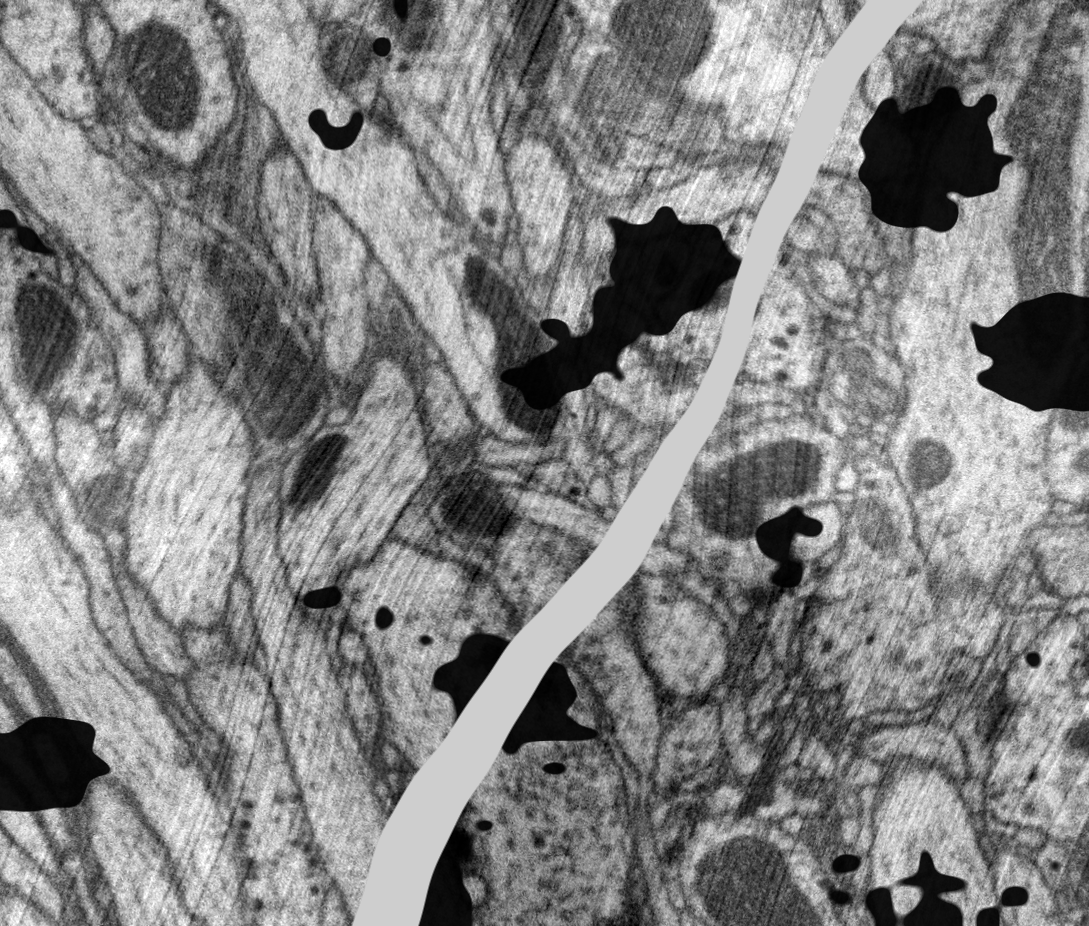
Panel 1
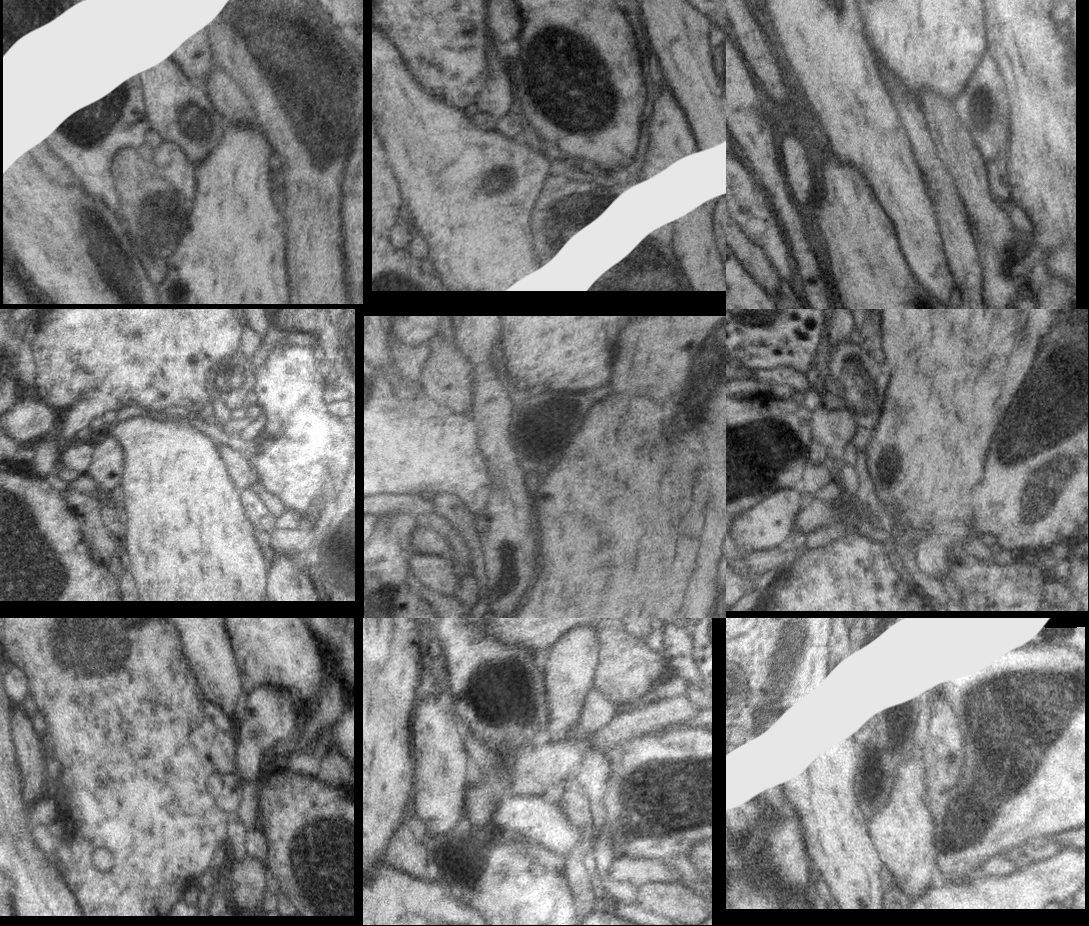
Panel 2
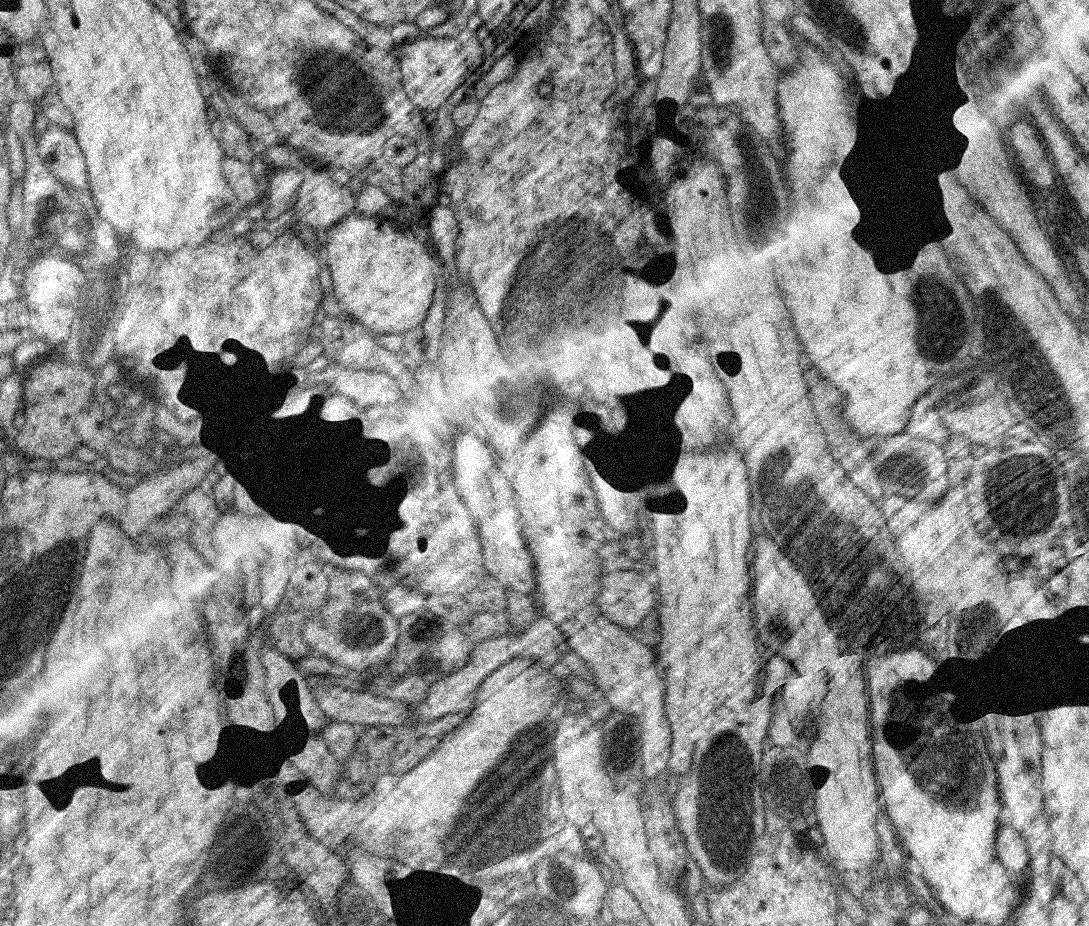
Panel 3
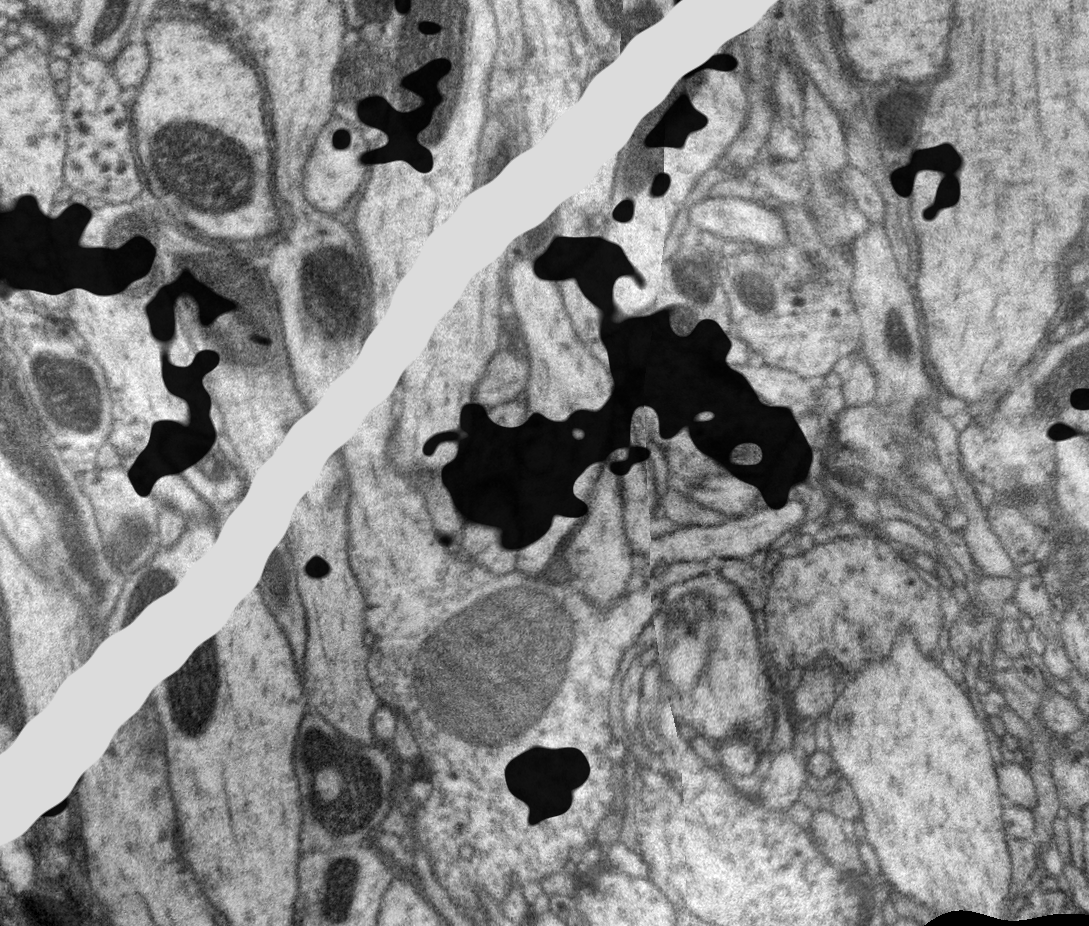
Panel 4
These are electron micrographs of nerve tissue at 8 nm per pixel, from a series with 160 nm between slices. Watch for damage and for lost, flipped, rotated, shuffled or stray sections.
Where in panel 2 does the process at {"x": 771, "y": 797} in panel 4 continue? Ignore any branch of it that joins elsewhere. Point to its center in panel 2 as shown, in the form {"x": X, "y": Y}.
{"x": 139, "y": 326}

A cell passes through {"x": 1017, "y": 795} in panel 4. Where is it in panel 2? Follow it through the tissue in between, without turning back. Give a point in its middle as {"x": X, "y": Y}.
{"x": 240, "y": 471}

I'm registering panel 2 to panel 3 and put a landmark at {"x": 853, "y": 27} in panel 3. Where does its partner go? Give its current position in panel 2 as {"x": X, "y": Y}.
{"x": 906, "y": 295}

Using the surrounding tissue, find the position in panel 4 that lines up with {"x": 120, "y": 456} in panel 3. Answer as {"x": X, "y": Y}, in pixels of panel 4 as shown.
{"x": 954, "y": 509}

